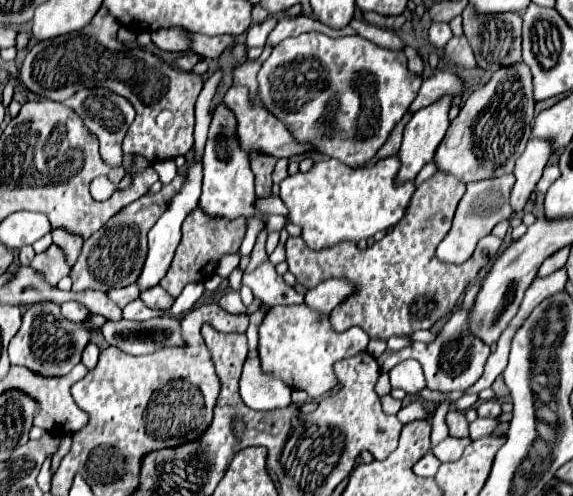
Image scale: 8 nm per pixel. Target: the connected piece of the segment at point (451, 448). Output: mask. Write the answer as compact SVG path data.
M446 437L444 441L440 441L436 447L432 447L430 451L434 453L436 459L444 461L454 461L462 455L464 447L470 443L470 439L454 439L454 437Z

